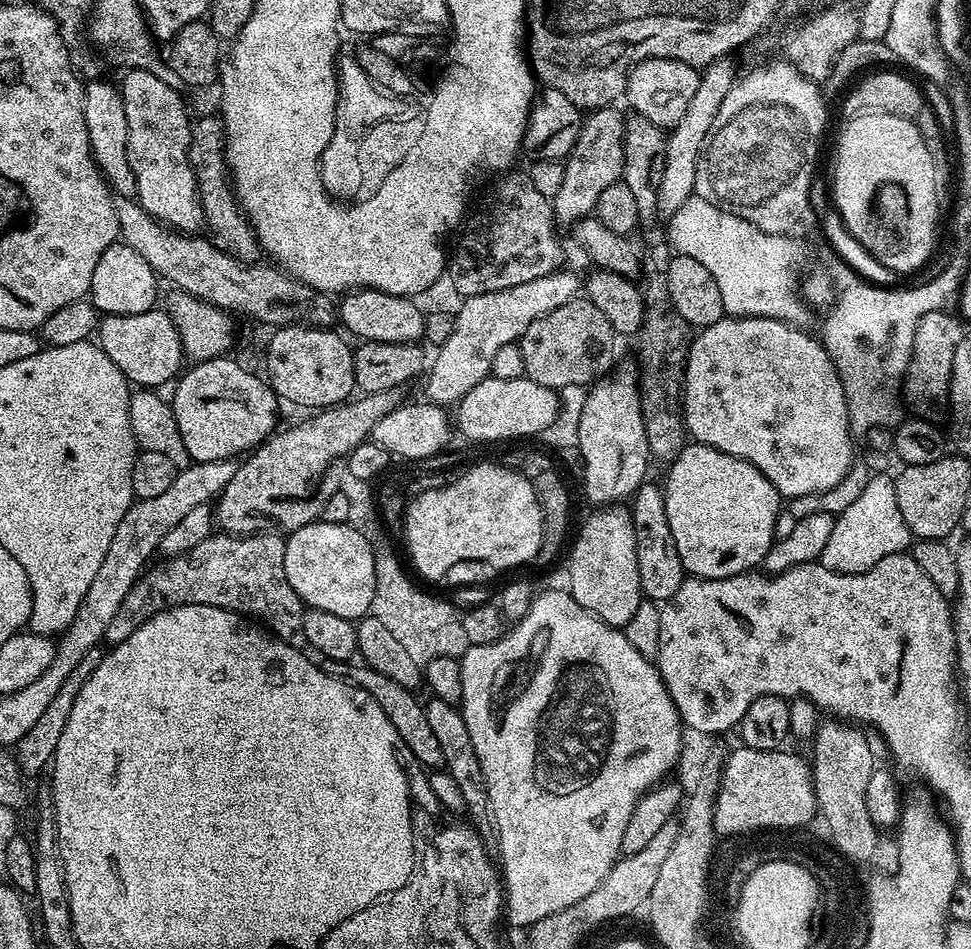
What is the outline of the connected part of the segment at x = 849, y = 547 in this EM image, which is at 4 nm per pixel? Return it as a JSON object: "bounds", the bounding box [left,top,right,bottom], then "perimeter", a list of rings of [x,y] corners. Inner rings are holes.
{"bounds":[819,474,913,574],"perimeter":[[[872,474],[869,475],[862,494],[858,494],[858,498],[854,498],[854,502],[850,502],[850,506],[846,506],[846,510],[836,516],[834,530],[826,542],[826,550],[822,550],[819,563],[831,572],[862,574],[878,566],[882,558],[904,552],[913,540],[912,531],[902,518],[902,510],[898,510],[895,479],[891,475]]]}

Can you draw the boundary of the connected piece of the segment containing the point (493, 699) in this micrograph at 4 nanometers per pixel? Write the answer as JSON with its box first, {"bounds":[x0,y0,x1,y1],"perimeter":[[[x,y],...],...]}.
{"bounds":[458,590,682,930],"perimeter":[[[567,590],[533,595],[532,604],[521,620],[515,621],[492,644],[474,644],[468,647],[464,655],[459,657],[459,662],[462,670],[462,698],[458,707],[464,715],[466,730],[470,730],[470,742],[474,742],[474,754],[478,754],[478,762],[486,778],[488,811],[494,825],[494,840],[500,843],[498,868],[502,873],[506,920],[516,928],[527,930],[542,918],[574,906],[578,898],[586,898],[586,894],[590,894],[590,890],[594,890],[594,886],[598,886],[598,882],[602,882],[602,878],[610,874],[621,855],[622,833],[626,830],[626,822],[630,822],[630,814],[634,814],[634,806],[648,789],[656,787],[671,773],[668,771],[675,766],[676,759],[680,756],[682,721],[676,704],[660,677],[659,667],[638,654],[638,650],[634,650],[634,646],[626,642],[621,629],[610,627],[590,614],[590,610],[578,606],[578,602],[574,602],[571,592]]]}

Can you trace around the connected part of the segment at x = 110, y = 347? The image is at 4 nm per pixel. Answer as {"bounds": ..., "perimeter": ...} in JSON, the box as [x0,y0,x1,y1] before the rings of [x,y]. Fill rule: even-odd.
{"bounds":[98,310,185,390],"perimeter":[[[153,310],[125,316],[105,315],[98,324],[98,343],[102,351],[110,358],[110,362],[114,362],[114,366],[118,366],[118,370],[122,370],[122,374],[128,381],[144,390],[156,390],[161,387],[159,384],[164,384],[167,380],[175,381],[181,371],[180,360],[185,359],[184,348],[180,344],[180,335],[171,315],[167,311],[160,311]]]}

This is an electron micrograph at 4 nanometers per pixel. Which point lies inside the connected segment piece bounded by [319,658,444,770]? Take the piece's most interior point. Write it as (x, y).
(406, 712)

